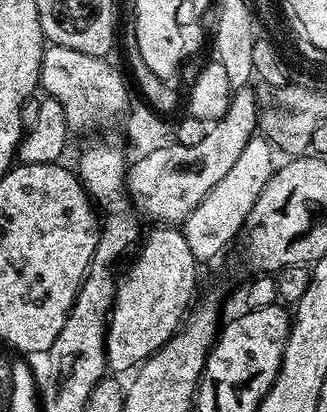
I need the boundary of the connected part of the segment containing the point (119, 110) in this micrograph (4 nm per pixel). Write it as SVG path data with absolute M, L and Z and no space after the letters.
M49 45L40 69L40 86L49 98L58 100L66 112L69 131L100 130L125 117L130 106L129 83L104 58L95 58L74 48Z

